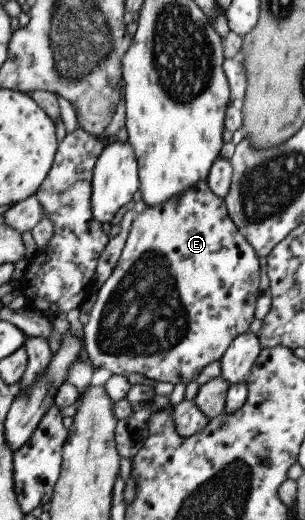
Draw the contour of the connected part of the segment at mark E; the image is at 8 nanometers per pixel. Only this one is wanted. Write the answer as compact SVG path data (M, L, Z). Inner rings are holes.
M206 180L198 181L191 188L180 193L179 196L165 201L163 204L146 206L144 211L139 213L132 222L116 267L111 271L108 279L98 288L95 304L85 316L83 343L90 363L94 368L104 367L119 376L129 377L132 373L140 373L140 375L144 375L152 381L165 381L172 383L172 385L192 383L209 363L220 361L220 358L237 335L249 331L248 327L255 319L260 278L259 259L255 249L239 232L232 218L228 215L224 198L217 196L210 189Z

